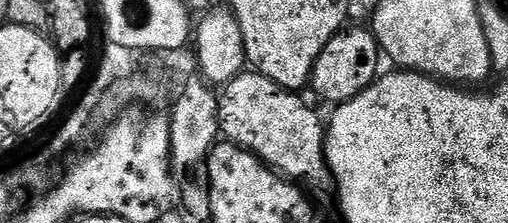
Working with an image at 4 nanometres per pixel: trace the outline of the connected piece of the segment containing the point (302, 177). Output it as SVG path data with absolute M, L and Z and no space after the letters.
M245 69L234 81L225 83L219 92L220 133L229 143L245 147L273 171L305 188L317 187L331 192L334 187L332 170L324 156L326 127L316 111L297 92L282 89L270 77Z

